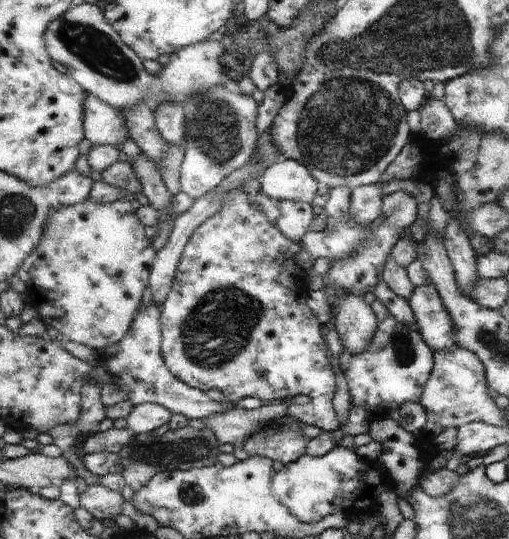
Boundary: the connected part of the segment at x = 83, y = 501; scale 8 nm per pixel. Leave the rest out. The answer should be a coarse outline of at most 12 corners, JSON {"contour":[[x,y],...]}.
{"contour":[[91,484],[80,505],[99,519],[123,513],[123,495]]}

